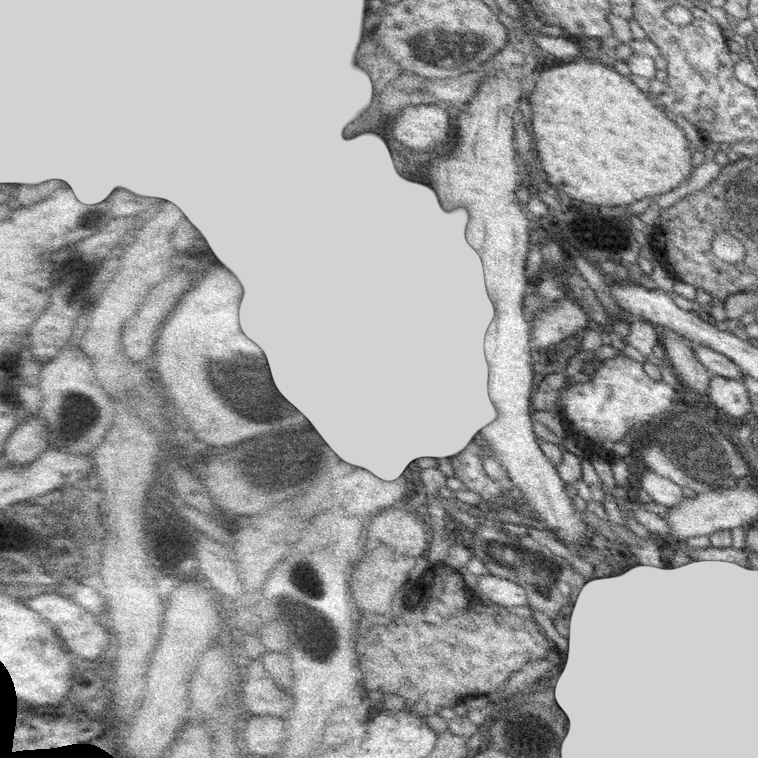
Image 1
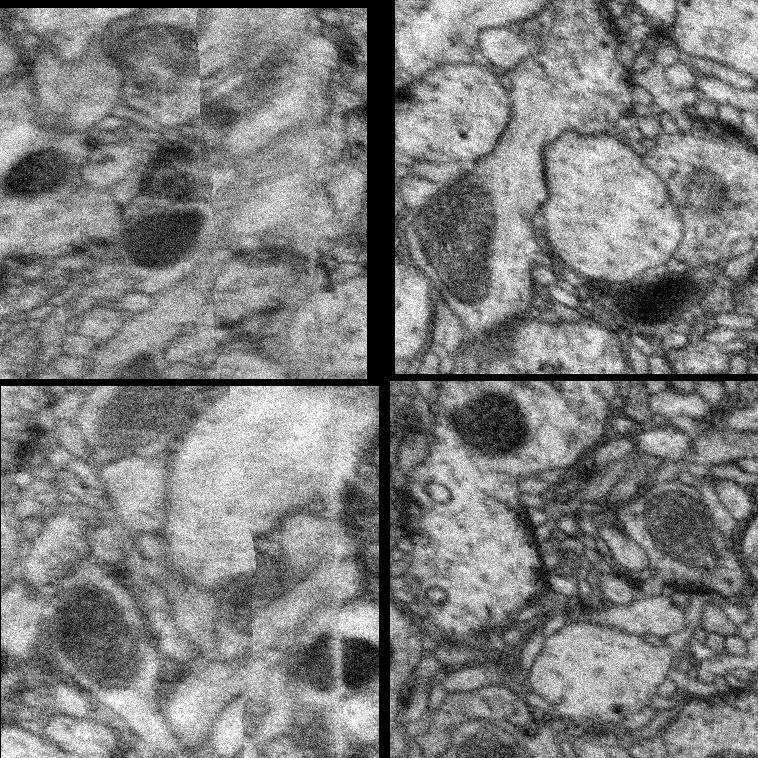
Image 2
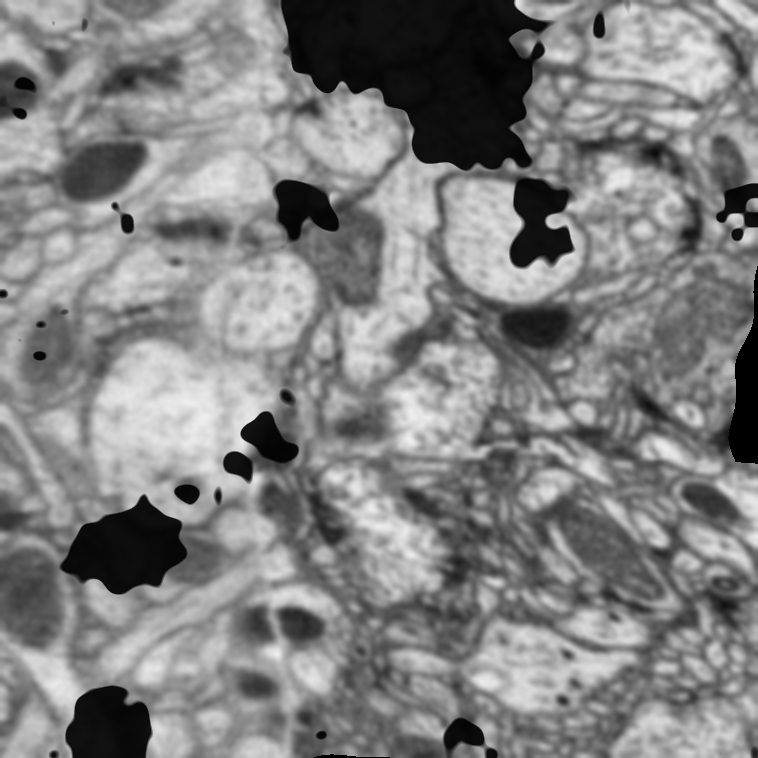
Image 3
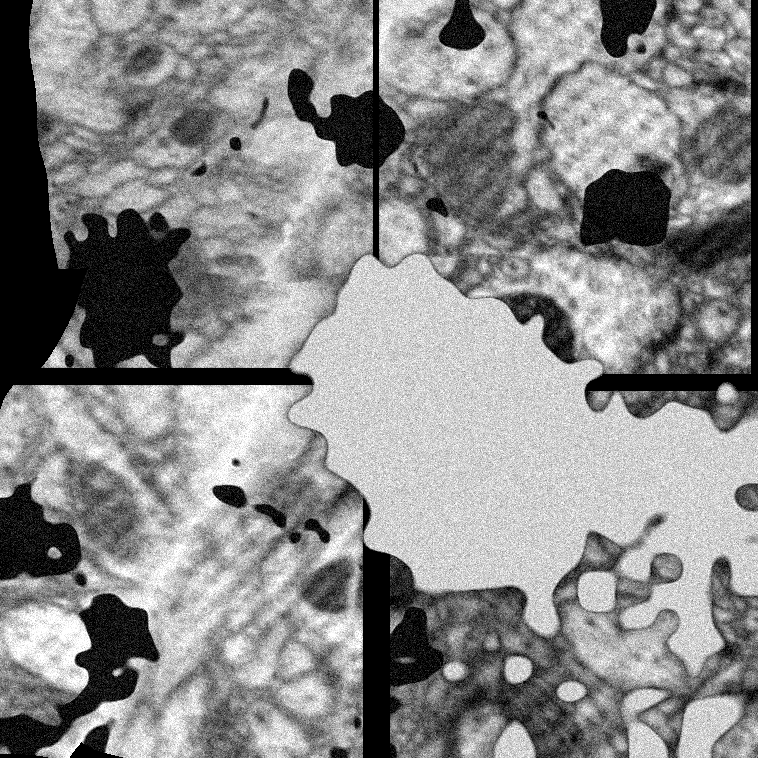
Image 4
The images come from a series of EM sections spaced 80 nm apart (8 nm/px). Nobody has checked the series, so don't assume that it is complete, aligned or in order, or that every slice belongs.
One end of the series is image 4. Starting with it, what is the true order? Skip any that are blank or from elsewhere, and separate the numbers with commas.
4, 2, 3, 1

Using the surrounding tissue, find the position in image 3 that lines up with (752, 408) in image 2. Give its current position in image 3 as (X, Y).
(626, 438)

